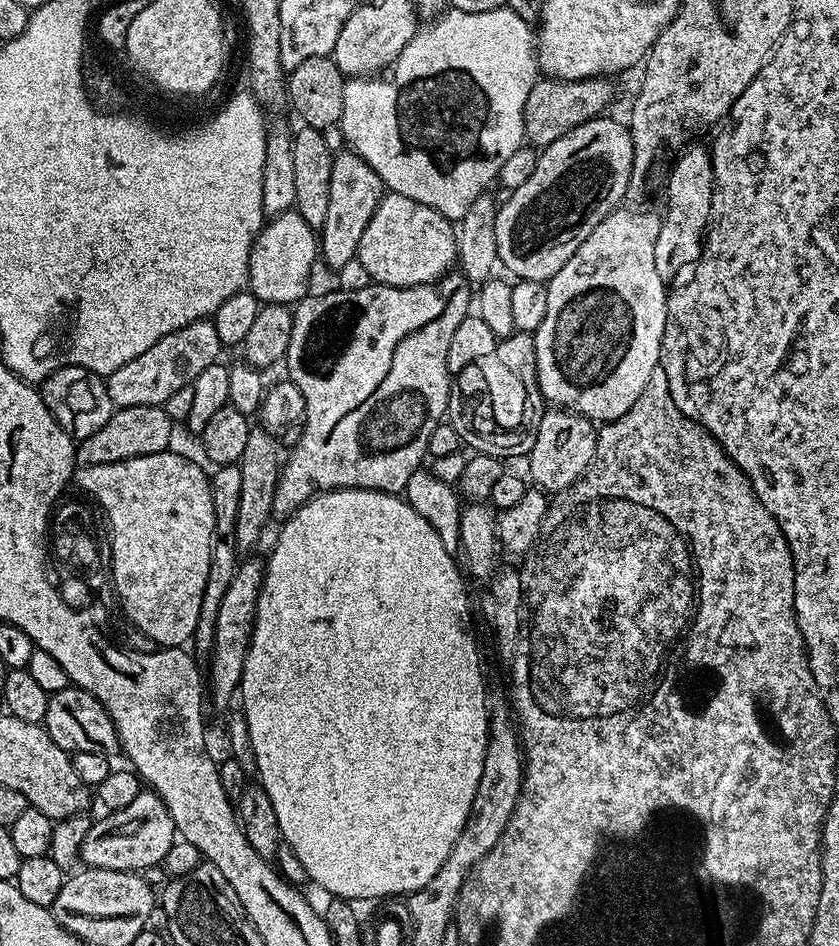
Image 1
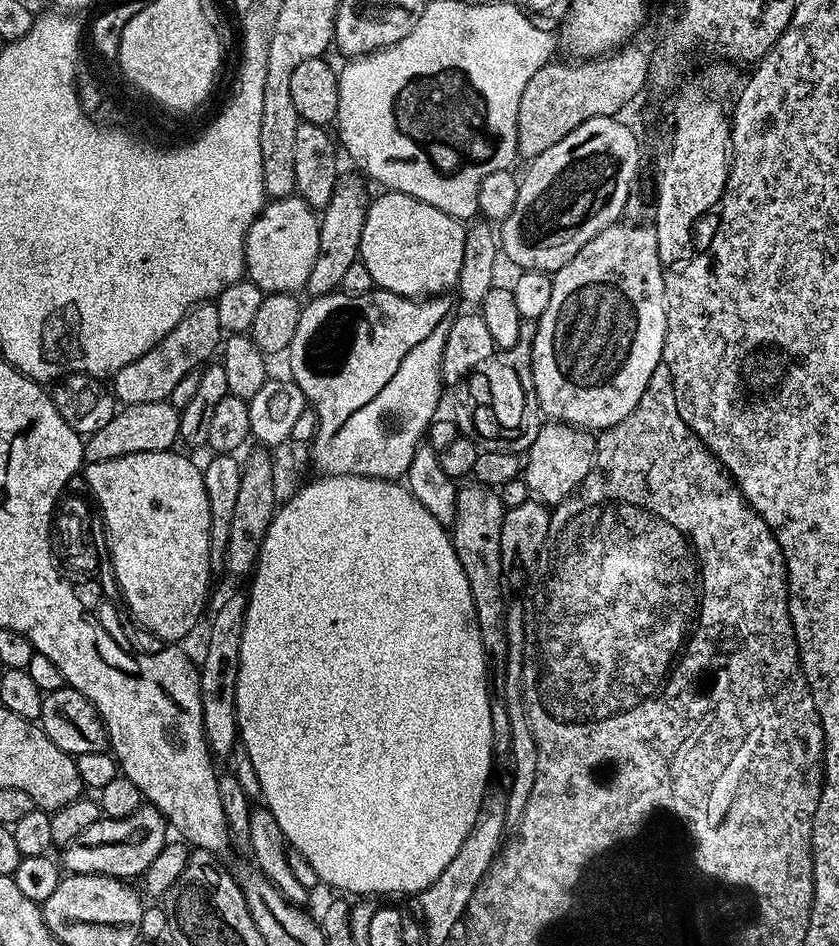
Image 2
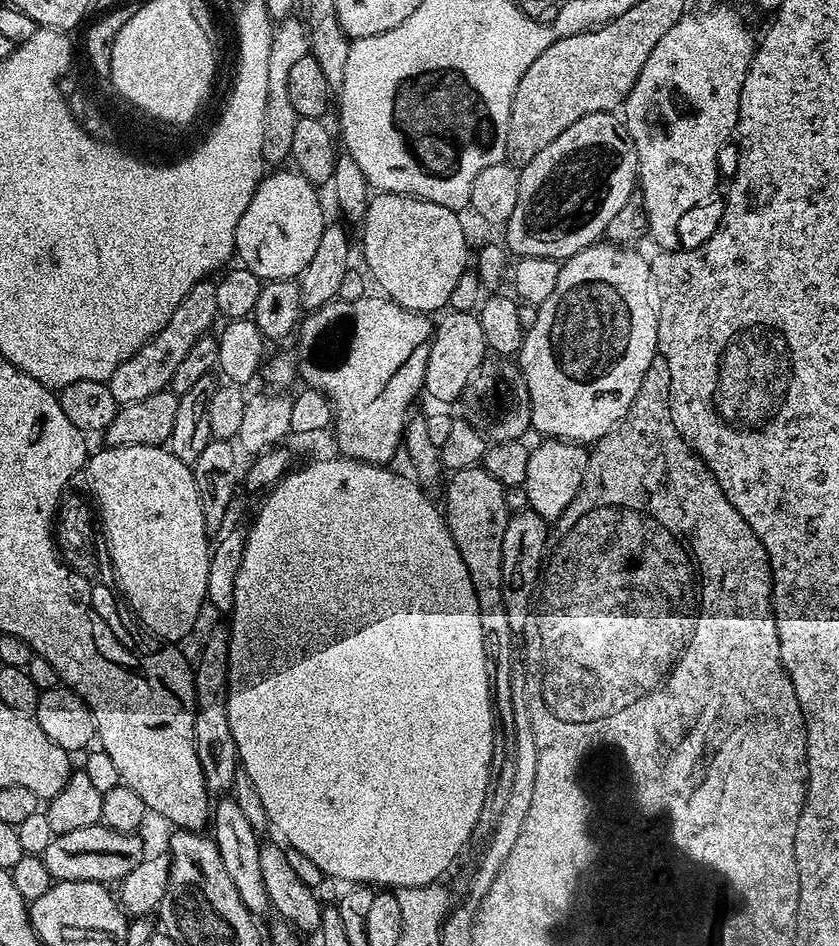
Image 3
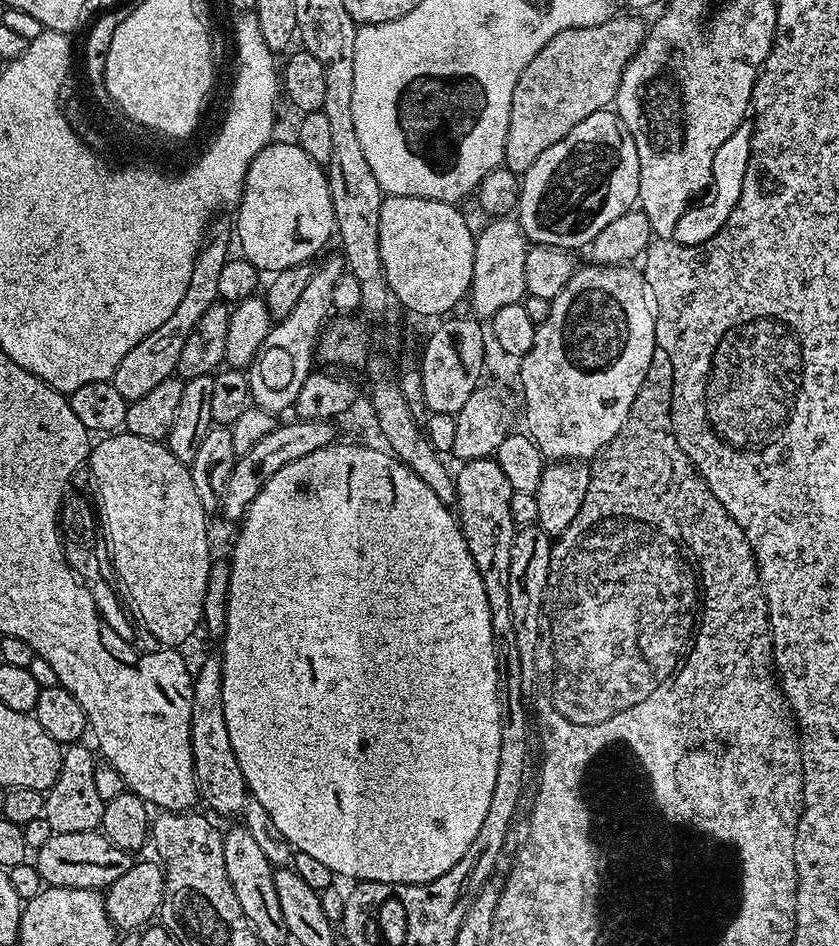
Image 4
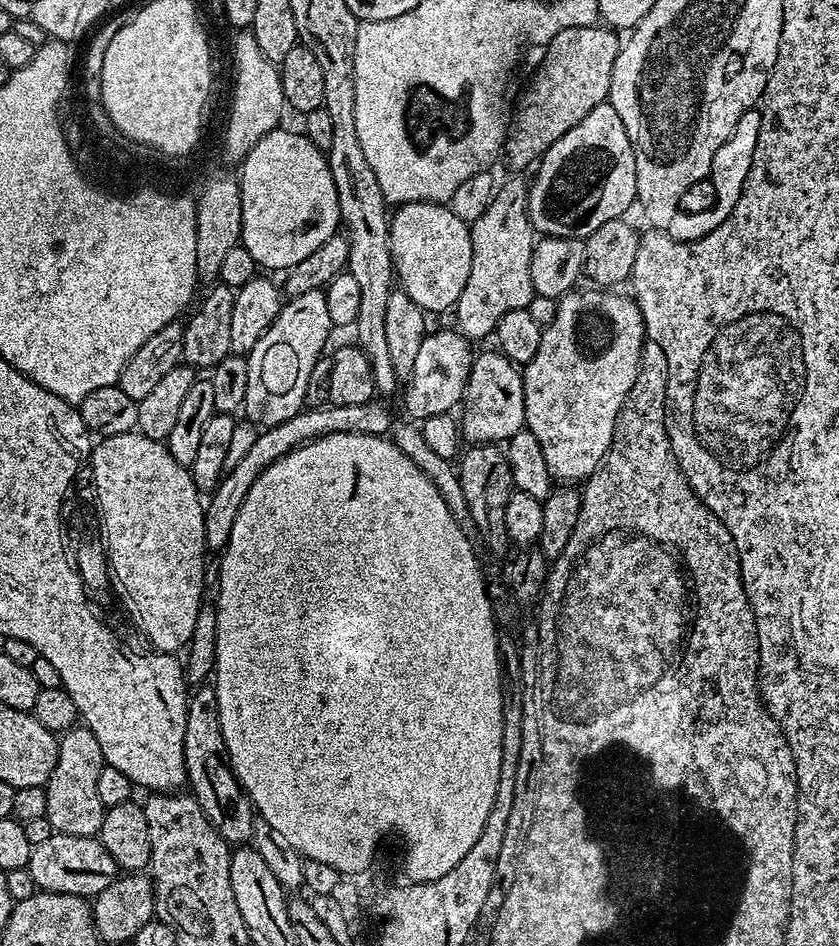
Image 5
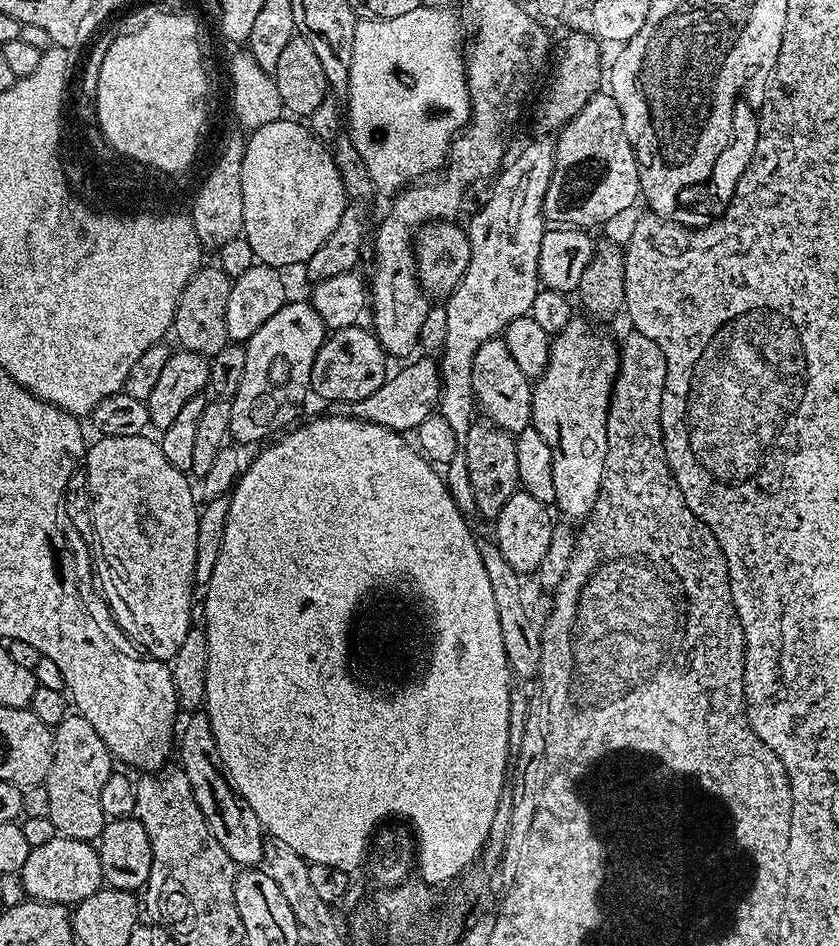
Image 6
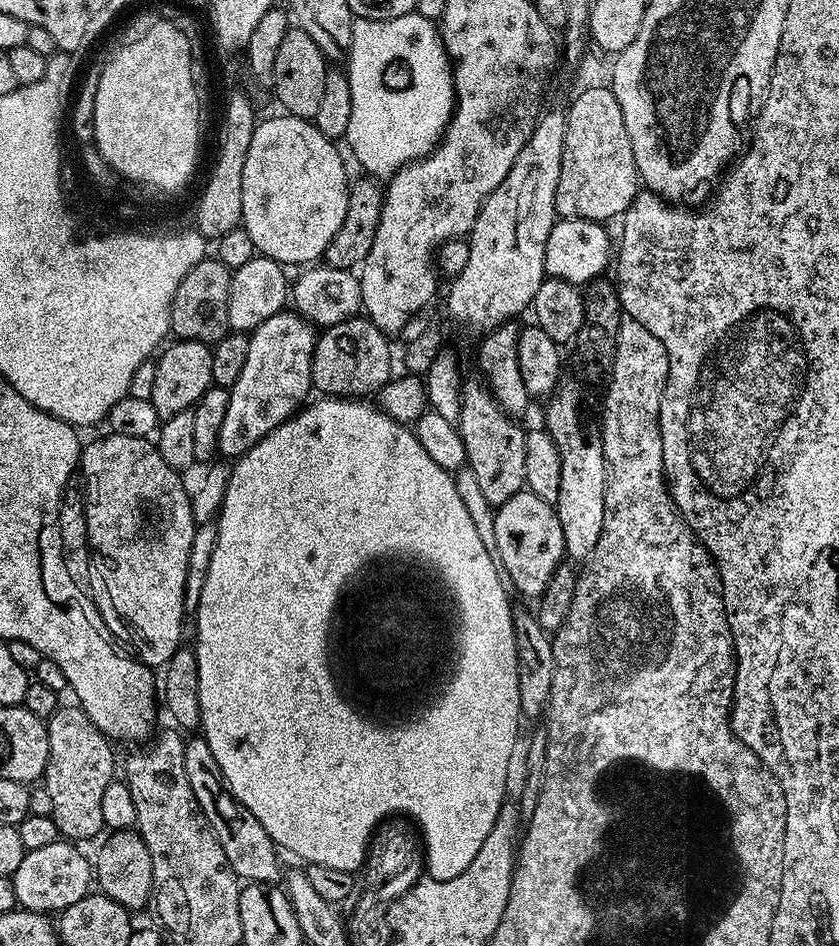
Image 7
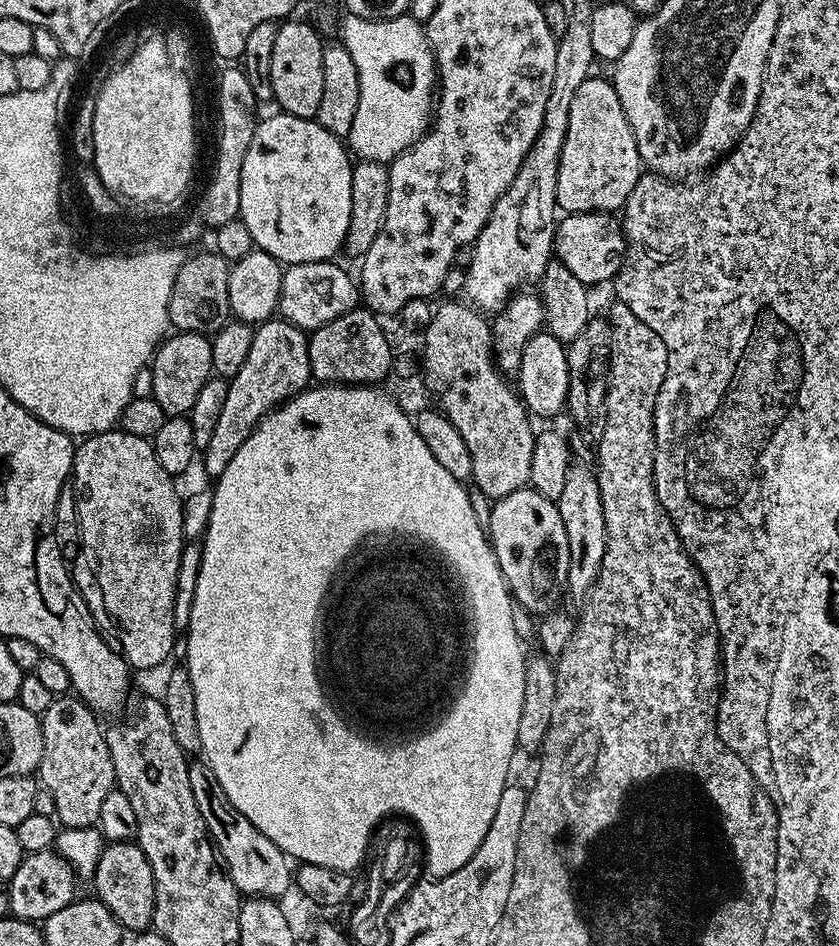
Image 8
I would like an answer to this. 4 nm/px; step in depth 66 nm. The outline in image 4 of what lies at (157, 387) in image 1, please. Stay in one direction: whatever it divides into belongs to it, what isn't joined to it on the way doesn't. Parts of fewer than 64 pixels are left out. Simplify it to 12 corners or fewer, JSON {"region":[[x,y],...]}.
{"region":[[211,233],[178,310],[138,342],[110,383],[131,402],[177,371],[184,340],[217,303],[230,258]]}

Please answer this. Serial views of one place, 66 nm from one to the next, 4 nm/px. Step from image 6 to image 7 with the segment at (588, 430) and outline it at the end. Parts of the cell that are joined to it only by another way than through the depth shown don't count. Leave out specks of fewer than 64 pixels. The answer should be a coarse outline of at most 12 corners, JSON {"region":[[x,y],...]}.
{"region":[[572,388],[543,427],[562,458],[554,505],[567,559],[583,562],[604,521],[604,451]]}

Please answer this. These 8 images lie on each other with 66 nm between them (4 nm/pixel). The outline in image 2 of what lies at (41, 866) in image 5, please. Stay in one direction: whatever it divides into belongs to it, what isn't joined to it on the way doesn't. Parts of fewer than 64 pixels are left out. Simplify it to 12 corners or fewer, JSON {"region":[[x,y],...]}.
{"region":[[157,808],[102,818],[63,845],[77,876],[140,878],[170,828]]}

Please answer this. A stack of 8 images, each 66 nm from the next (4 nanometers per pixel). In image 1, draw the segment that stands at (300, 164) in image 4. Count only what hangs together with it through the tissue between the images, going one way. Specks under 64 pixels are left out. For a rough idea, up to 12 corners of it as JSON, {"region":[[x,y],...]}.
{"region":[[294,210],[252,243],[247,287],[261,305],[309,295],[318,236]]}

